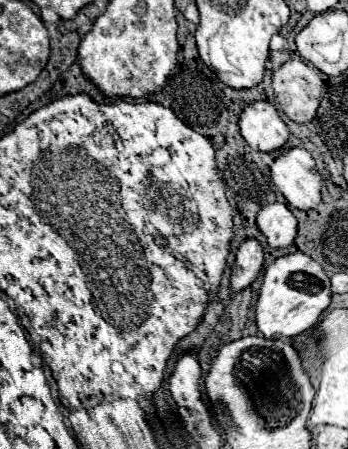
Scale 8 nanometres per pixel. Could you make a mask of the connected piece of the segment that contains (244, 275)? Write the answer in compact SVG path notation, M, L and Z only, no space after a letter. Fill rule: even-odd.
M257 239L243 241L231 267L231 289L243 291L245 287L249 287L257 279L261 265L263 265L263 249L259 241Z

